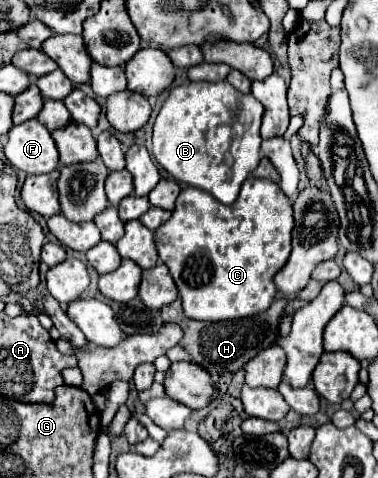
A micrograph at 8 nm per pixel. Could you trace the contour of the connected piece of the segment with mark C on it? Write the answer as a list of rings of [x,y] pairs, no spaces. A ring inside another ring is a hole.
[[[250,175],[232,205],[222,205],[202,189],[186,187],[172,217],[154,233],[158,255],[174,275],[184,315],[212,323],[266,311],[276,297],[274,275],[290,257],[292,225],[290,199],[268,179]]]

